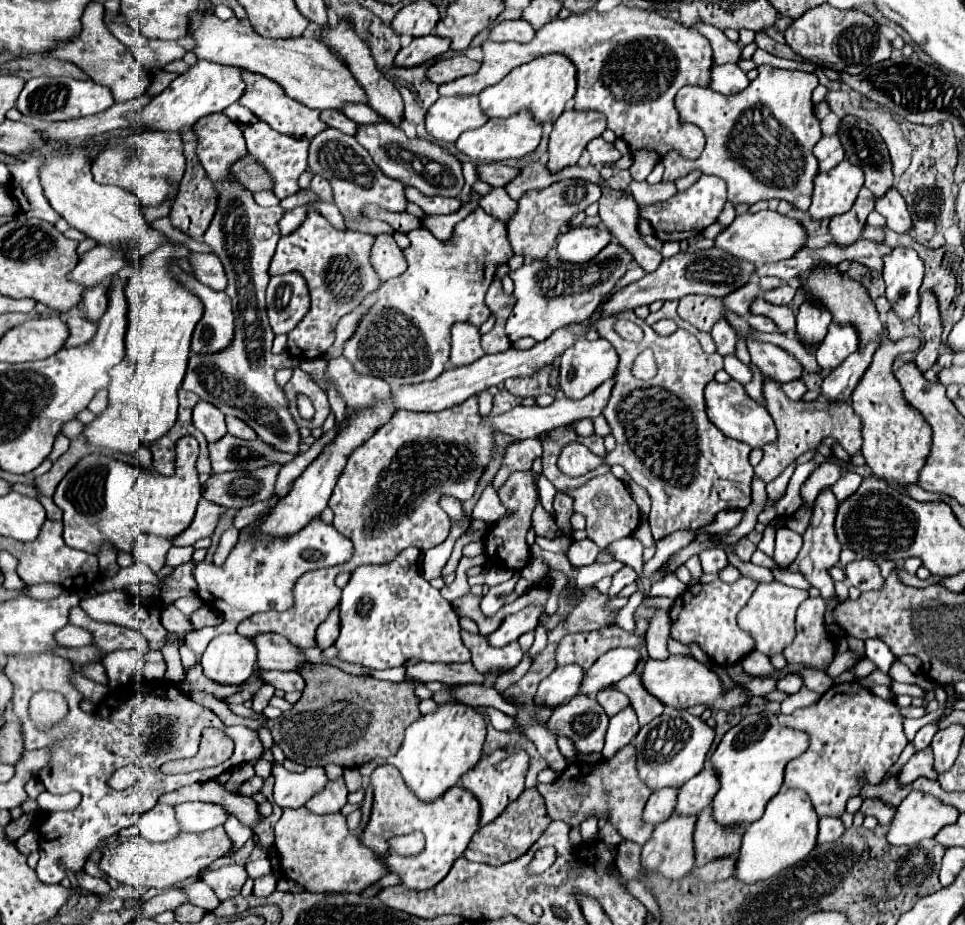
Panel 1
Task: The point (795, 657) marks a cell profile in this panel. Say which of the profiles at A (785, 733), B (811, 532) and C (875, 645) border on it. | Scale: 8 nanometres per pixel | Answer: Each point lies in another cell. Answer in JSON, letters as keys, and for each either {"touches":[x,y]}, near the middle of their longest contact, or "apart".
{"A":"apart","B":{"touches":[825,608]},"C":"apart"}

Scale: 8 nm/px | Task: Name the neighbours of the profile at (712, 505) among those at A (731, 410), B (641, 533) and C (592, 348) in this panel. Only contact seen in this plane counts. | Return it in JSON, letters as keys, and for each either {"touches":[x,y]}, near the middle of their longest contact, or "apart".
{"A":{"touches":[715,425]},"B":{"touches":[651,531]},"C":{"touches":[615,351]}}

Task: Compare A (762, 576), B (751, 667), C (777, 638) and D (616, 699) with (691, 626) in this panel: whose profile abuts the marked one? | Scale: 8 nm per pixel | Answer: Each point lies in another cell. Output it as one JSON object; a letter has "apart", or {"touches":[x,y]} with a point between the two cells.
{"A":{"touches":[750,577]},"B":{"touches":[746,655]},"C":{"touches":[739,625]},"D":"apart"}

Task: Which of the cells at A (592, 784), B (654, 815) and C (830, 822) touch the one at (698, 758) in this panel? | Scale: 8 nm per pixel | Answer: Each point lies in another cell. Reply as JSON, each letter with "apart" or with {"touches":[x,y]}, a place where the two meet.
{"A":{"touches":[637,770]},"B":{"touches":[665,787]},"C":"apart"}

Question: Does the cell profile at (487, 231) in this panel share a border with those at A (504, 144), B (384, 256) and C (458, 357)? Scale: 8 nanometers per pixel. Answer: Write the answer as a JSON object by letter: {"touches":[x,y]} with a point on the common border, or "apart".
{"A":"apart","B":{"touches":[405,270]},"C":{"touches":[450,335]}}

